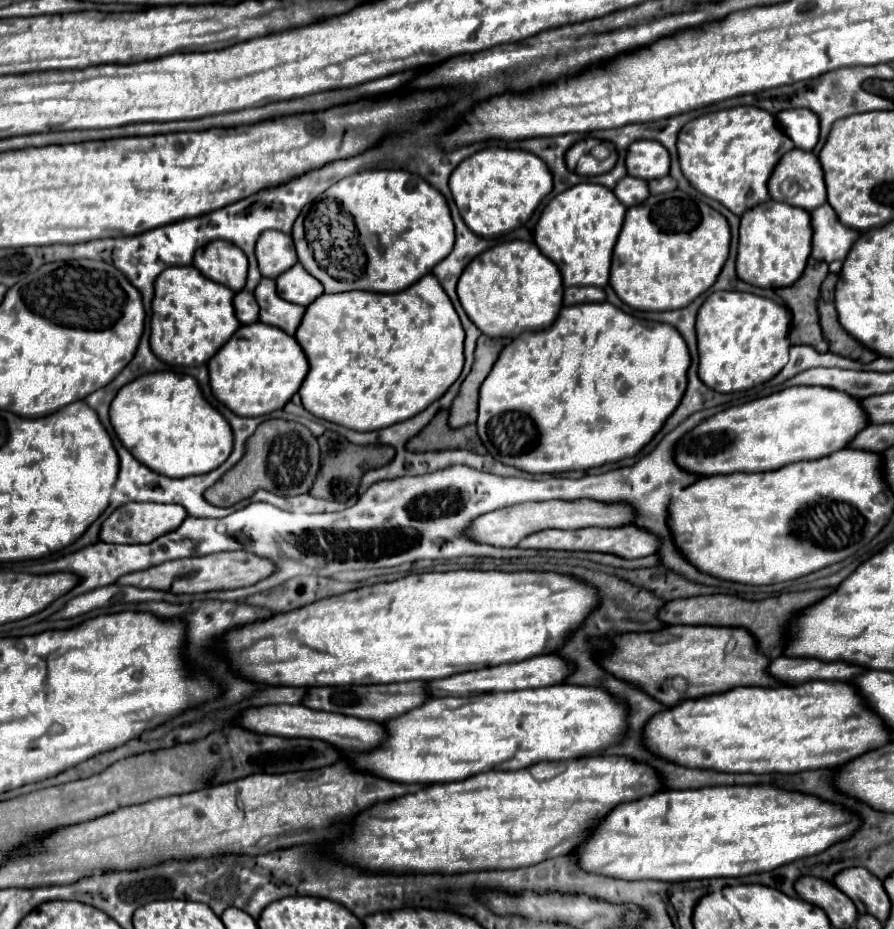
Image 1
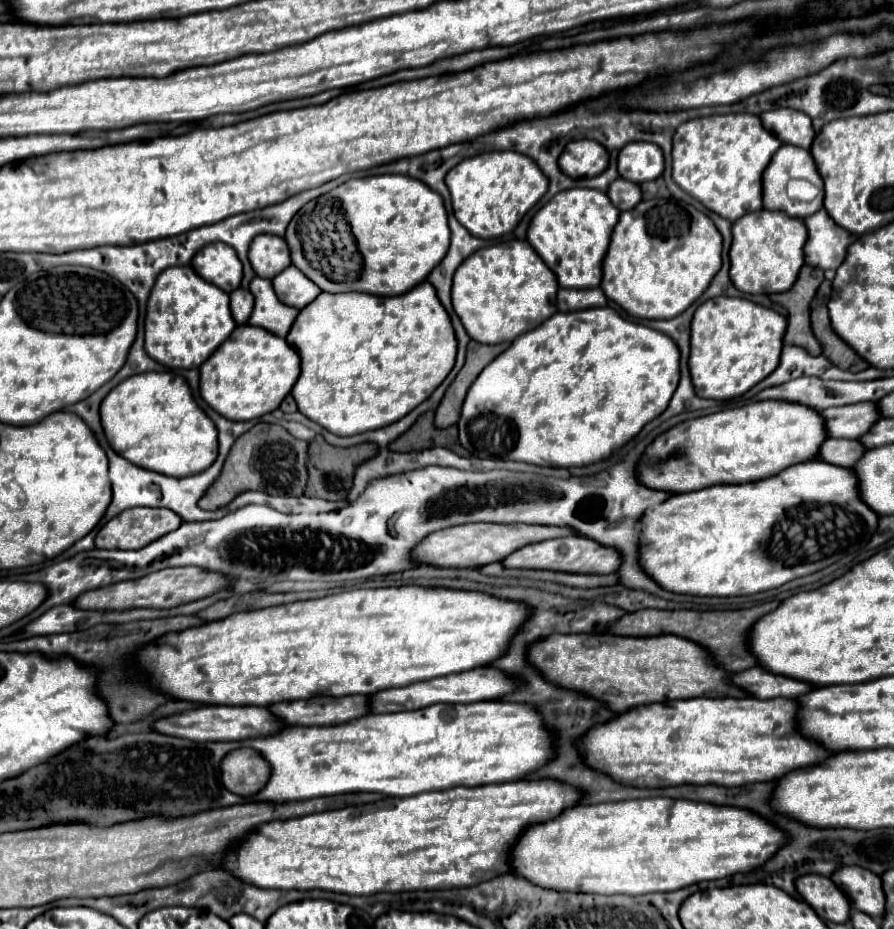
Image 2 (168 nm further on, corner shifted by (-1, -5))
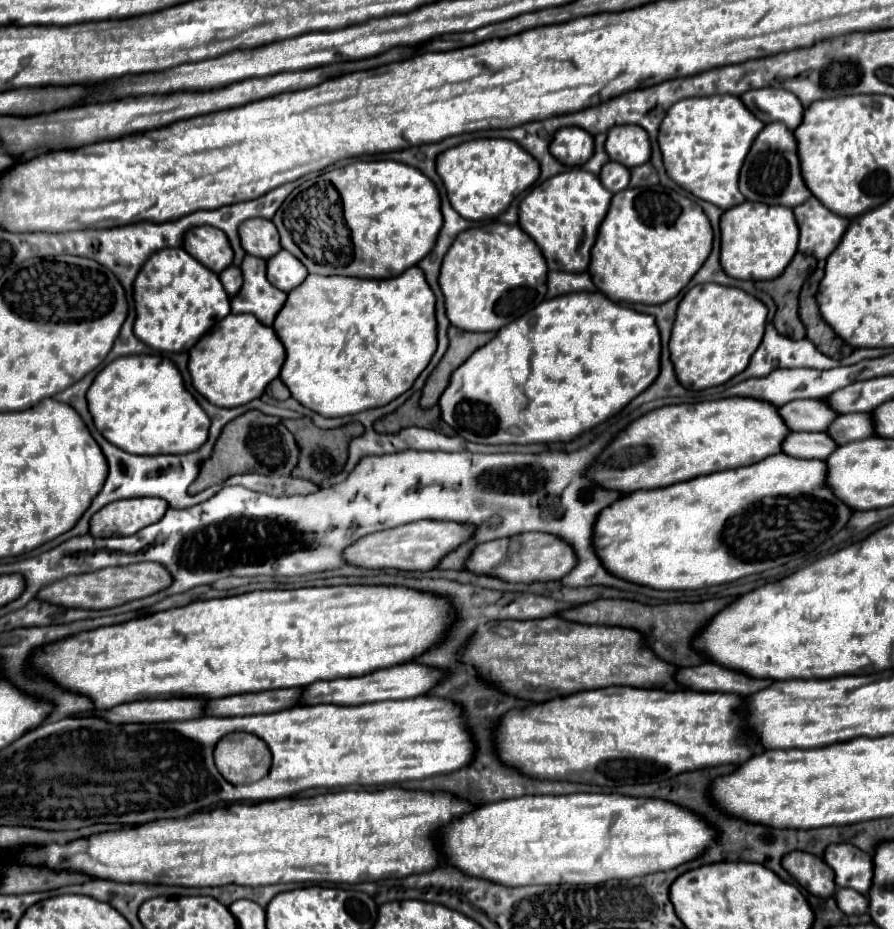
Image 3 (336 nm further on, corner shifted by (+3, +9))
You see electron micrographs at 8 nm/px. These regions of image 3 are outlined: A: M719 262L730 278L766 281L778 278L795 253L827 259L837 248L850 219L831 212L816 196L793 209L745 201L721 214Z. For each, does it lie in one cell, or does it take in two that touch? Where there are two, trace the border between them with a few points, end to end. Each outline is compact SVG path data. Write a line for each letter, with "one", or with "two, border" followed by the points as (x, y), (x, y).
A: two, border (792, 209), (798, 230), (798, 250)

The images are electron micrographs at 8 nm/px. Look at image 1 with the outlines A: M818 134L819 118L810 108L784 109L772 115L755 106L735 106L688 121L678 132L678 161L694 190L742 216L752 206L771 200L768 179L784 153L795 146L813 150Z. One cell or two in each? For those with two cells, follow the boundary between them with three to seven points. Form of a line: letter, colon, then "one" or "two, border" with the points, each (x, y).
A: two, border (774, 115), (773, 117), (778, 127), (795, 145)

